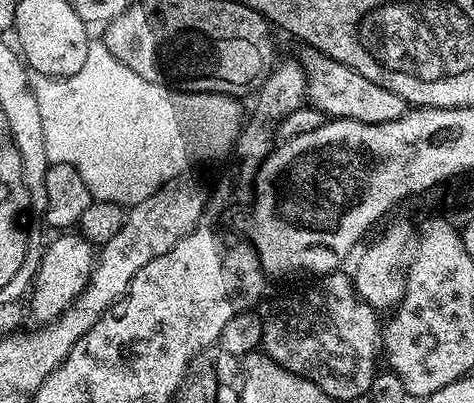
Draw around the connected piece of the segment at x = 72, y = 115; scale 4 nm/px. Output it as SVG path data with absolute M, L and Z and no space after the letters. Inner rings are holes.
M104 41L90 42L89 56L79 73L66 79L53 79L30 70L29 85L39 105L49 162L66 163L79 169L94 200L103 202L136 205L147 201L156 191L180 180L177 178L187 174L196 163L217 159L228 147L230 150L243 126L241 107L232 94L190 93L147 81L113 56Z

